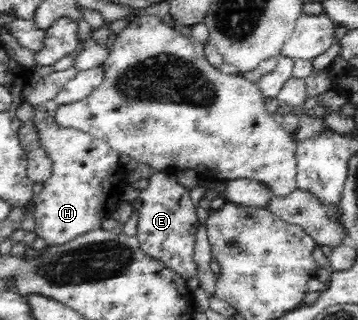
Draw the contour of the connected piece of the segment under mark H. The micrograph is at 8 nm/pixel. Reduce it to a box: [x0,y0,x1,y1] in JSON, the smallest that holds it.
[32,66,127,245]

